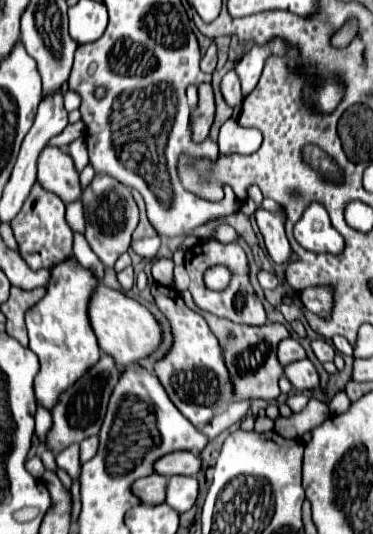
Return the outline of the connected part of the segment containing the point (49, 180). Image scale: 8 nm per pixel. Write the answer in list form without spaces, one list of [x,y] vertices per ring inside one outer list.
[[[44,147],[42,155],[38,155],[36,181],[64,203],[72,203],[82,195],[72,157],[58,147]]]

